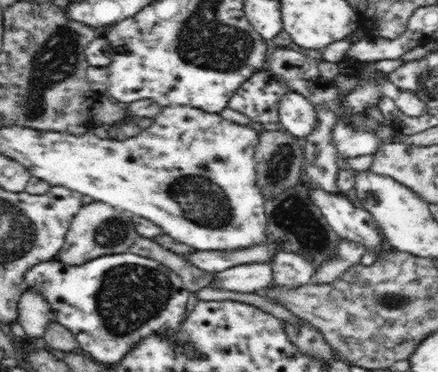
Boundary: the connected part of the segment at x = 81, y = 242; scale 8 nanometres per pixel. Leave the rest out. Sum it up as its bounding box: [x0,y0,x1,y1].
[56,201,140,265]

